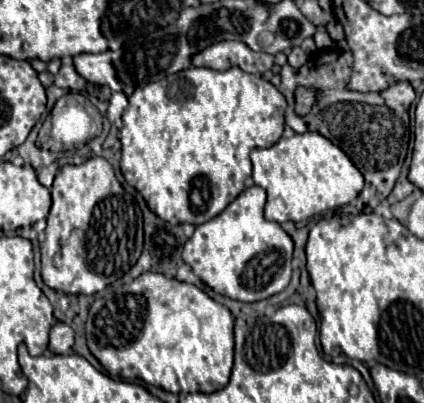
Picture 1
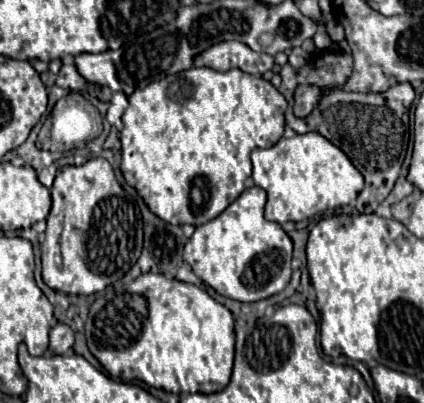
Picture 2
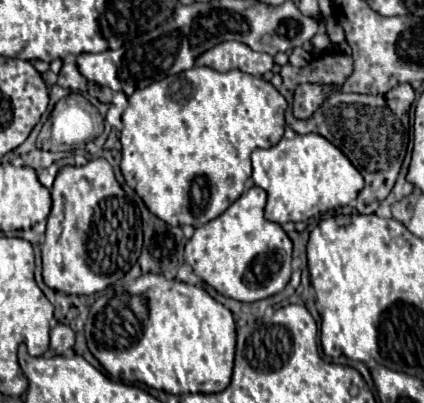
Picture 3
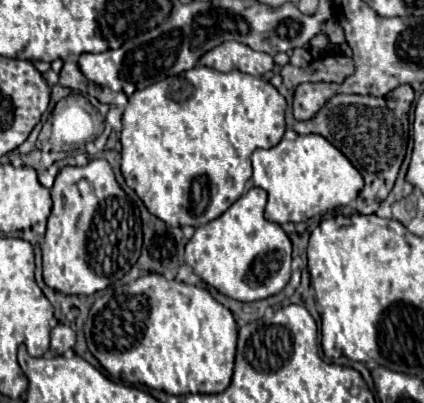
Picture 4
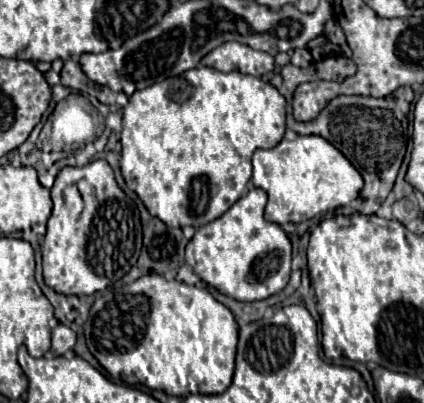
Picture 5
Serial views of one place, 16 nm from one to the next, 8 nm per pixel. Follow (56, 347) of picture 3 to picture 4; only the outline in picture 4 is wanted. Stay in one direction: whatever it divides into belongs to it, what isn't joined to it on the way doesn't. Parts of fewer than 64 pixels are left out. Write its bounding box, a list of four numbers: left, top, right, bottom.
[50,324,76,354]

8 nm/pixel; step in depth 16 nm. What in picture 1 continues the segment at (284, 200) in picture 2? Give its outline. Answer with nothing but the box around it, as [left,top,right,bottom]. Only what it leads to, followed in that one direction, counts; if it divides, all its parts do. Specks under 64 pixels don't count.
[250,132,364,224]

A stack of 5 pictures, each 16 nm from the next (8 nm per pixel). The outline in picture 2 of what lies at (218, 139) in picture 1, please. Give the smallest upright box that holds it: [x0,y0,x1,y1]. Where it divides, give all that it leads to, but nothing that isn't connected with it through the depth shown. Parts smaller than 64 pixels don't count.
[119,68,286,226]

